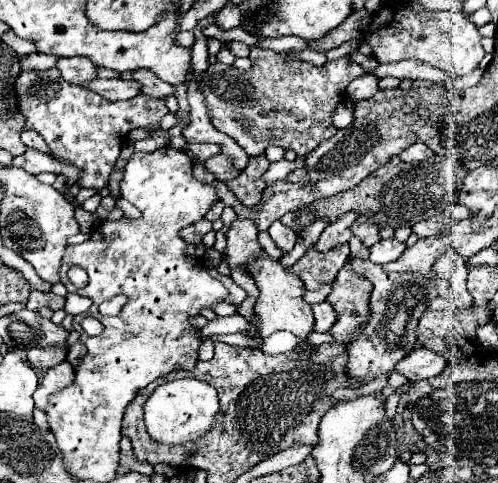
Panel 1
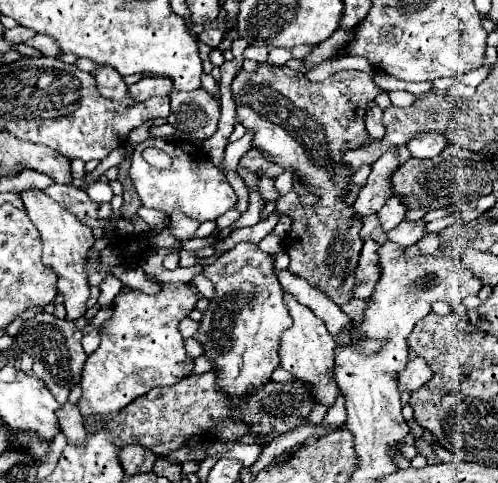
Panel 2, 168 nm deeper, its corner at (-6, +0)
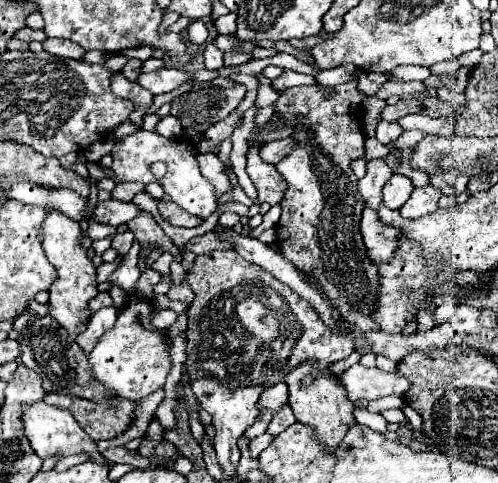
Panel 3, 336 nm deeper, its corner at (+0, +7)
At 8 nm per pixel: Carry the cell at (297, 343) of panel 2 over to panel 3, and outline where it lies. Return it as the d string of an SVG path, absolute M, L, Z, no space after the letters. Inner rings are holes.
M305 361L285 375L285 383L289 387L289 407L293 409L297 421L313 427L327 451L335 449L345 437L345 431L355 423L355 405L349 401L349 397L345 397L345 389L341 389L341 383L335 379L335 375L329 369L317 369L317 361ZM307 375L313 375L311 385L303 385Z

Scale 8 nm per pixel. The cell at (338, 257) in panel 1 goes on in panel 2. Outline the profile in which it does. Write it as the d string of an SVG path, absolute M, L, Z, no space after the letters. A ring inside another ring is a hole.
M261 64L257 72L241 70L233 80L237 120L243 122L247 130L255 132L253 148L261 150L267 156L267 160L283 166L285 170L293 170L293 178L299 184L303 184L307 192L319 196L319 200L313 206L303 206L295 190L287 192L277 200L275 210L281 214L287 214L293 220L289 234L283 238L283 246L291 256L289 272L303 276L309 284L327 292L327 296L331 296L331 300L335 300L335 304L339 306L347 304L353 298L355 268L363 248L363 240L359 236L363 222L355 216L353 204L345 202L347 196L351 194L349 184L353 178L353 172L351 172L353 168L343 162L343 150L361 148L363 144L369 142L369 134L365 130L365 112L367 112L367 104L375 100L377 94L381 92L383 90L373 82L371 74L357 72L357 70L343 70L329 76L323 82L309 82L301 72L291 70L287 66Z

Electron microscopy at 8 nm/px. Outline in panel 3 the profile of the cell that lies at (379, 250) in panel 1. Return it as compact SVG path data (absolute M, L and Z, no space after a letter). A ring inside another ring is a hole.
M427 185L423 189L415 189L409 201L399 209L401 217L405 219L417 219L423 215L431 215L437 211L437 201L441 197L441 191L433 185Z

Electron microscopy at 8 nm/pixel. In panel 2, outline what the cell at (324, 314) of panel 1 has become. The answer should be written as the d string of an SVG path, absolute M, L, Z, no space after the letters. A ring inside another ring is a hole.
M351 300L349 304L343 306L343 312L347 312L351 318L355 318L355 322L363 322L365 318L365 308L369 306L371 300Z

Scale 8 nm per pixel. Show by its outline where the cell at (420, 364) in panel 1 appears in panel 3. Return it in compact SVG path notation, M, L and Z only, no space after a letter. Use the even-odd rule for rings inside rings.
M361 363L349 367L339 375L341 385L347 389L349 399L355 403L359 399L379 399L385 395L403 397L409 389L409 381L403 373L387 373L379 367L363 367Z

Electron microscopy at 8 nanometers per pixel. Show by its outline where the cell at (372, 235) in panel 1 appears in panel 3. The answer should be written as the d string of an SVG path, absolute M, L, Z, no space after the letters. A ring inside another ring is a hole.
M395 173L395 175L385 183L385 187L383 187L383 191L381 191L383 205L389 207L389 209L399 209L399 207L407 201L407 197L411 195L411 191L413 191L411 179L405 177L405 175L397 175L397 173Z

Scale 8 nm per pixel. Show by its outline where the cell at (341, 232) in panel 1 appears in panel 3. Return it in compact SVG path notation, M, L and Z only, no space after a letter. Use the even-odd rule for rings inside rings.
M379 121L377 123L377 131L375 131L375 137L383 143L383 145L389 145L393 141L397 141L397 137L403 133L403 129L399 127L399 123L387 123L387 121Z

